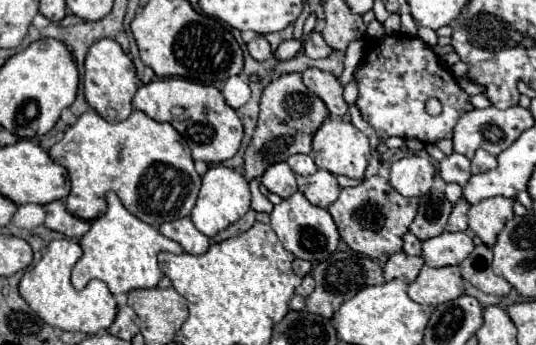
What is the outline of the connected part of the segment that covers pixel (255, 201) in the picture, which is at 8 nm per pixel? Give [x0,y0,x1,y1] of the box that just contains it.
[250,184,272,212]

